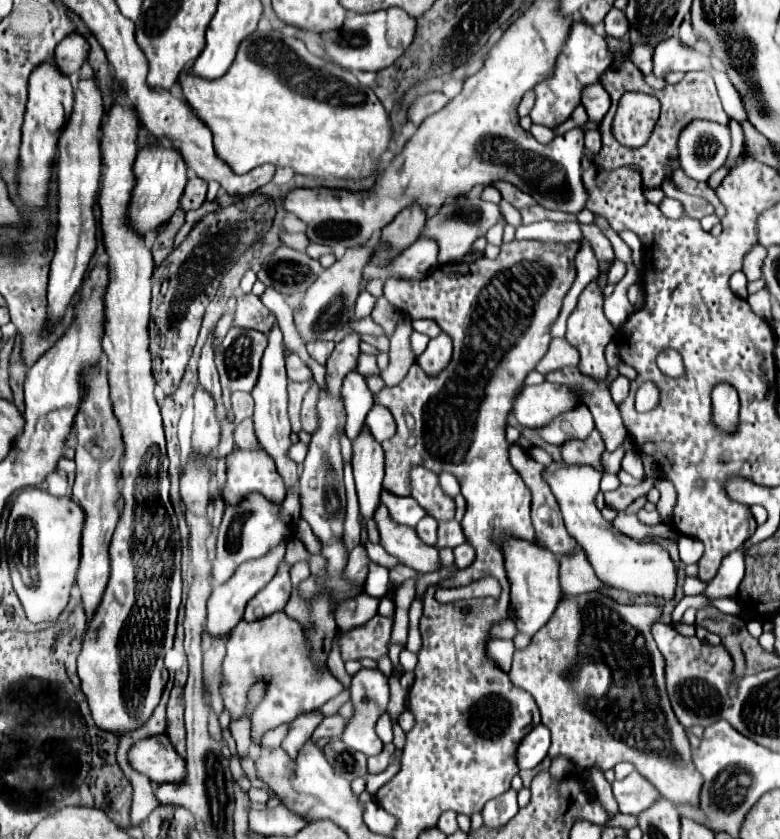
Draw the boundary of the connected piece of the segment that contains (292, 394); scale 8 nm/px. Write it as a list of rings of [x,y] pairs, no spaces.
[[[312,379],[304,381],[304,383],[294,383],[288,381],[288,397],[290,397],[290,405],[288,405],[288,413],[290,413],[290,423],[292,423],[292,431],[300,433],[302,430],[300,411],[304,398],[304,393],[310,389]]]

